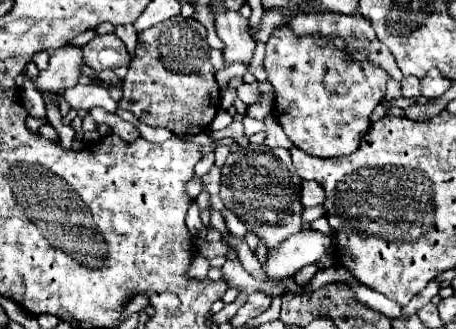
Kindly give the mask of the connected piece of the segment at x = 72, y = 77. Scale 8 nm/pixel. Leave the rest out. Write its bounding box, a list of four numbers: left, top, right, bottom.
[36,46,84,92]

